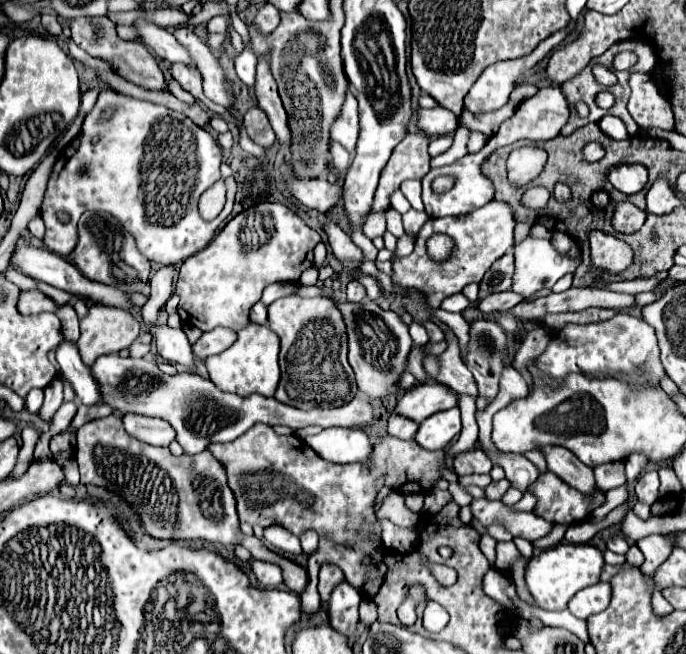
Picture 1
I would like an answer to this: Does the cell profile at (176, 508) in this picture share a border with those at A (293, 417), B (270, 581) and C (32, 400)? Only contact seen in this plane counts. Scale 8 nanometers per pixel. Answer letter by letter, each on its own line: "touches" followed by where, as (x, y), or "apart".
A: touches (195, 454)
B: touches (273, 564)
C: apart

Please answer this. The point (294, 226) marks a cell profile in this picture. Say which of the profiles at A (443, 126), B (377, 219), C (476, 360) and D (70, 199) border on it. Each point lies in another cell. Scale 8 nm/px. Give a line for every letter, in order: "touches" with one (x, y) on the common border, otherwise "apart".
A: apart
B: apart
C: apart
D: touches (199, 250)

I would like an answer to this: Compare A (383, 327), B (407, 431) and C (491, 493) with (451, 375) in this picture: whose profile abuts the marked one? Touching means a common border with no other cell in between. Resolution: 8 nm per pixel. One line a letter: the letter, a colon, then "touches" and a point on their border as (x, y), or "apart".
A: apart
B: apart
C: apart

